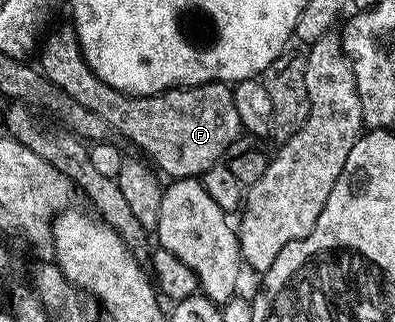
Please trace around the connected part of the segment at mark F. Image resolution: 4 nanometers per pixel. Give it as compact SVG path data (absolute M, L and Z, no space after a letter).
M73 27L58 28L55 32L47 31L40 44L40 56L42 52L42 64L40 71L50 81L53 81L60 90L80 102L87 110L92 110L104 118L108 126L118 136L131 140L142 153L152 161L153 167L159 173L170 178L198 178L208 171L213 164L219 163L225 157L228 146L236 142L238 136L243 135L244 129L240 122L240 114L236 112L236 102L231 85L228 84L197 84L191 88L169 88L166 92L157 92L154 96L129 96L104 82L88 66L88 62L82 57L82 47Z

